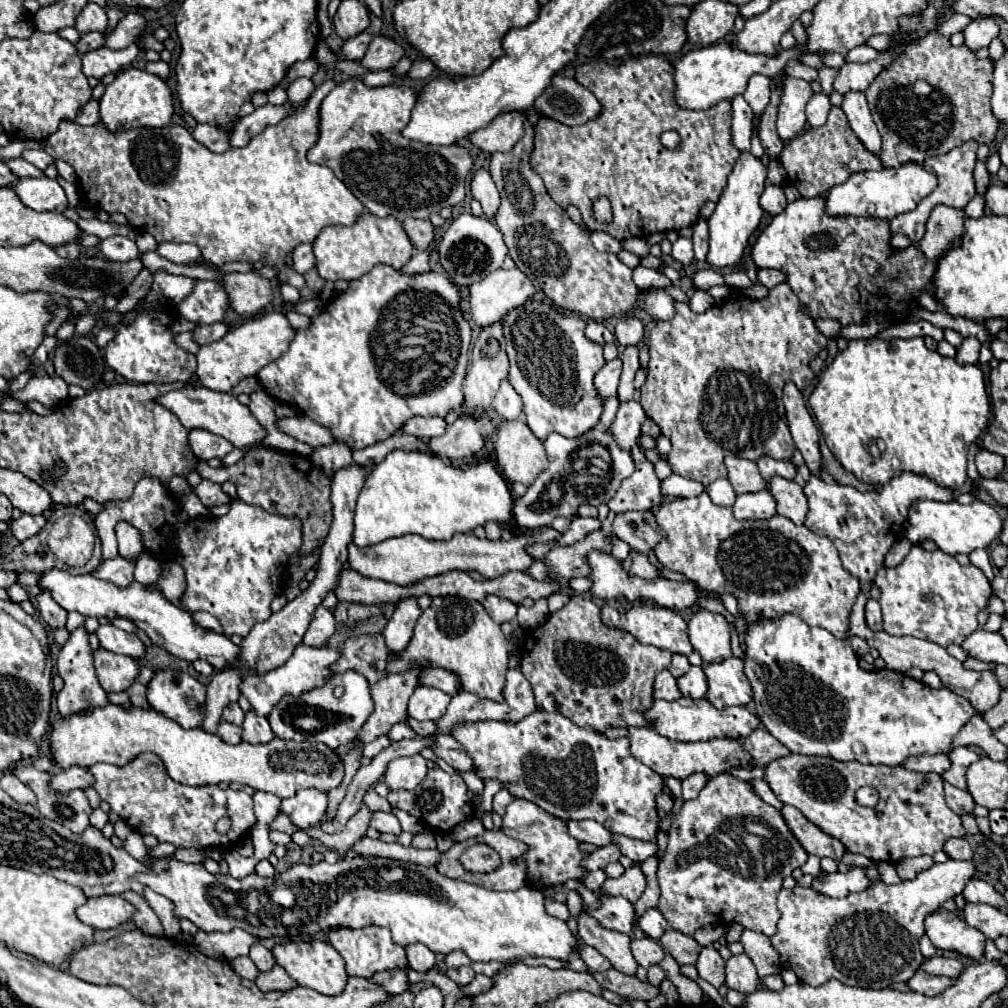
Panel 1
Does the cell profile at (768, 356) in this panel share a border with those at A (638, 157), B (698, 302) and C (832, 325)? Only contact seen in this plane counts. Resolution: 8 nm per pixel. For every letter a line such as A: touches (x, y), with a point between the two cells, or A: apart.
A: apart
B: touches (697, 312)
C: touches (820, 329)

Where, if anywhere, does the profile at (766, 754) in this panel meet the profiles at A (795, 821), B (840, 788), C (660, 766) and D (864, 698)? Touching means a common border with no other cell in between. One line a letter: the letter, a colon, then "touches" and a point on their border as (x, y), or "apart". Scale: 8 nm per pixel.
A: apart
B: touches (777, 758)
C: touches (748, 752)
D: touches (775, 738)

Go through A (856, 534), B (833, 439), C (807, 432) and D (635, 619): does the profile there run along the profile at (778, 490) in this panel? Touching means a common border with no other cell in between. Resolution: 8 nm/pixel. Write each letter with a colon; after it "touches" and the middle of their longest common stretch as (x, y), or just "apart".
A: touches (807, 504)
B: apart
C: apart
D: apart

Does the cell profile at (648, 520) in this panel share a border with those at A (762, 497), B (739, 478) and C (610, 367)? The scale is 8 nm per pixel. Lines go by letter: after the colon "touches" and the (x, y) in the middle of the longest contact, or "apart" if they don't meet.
A: apart
B: apart
C: apart

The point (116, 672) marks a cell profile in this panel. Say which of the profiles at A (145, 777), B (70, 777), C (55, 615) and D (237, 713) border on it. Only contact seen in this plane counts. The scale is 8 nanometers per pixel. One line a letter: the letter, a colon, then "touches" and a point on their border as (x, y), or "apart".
A: apart
B: apart
C: apart
D: apart

